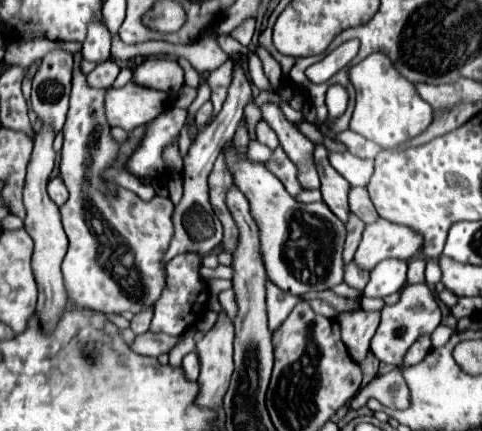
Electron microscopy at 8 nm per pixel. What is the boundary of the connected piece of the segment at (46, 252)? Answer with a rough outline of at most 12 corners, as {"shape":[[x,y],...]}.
{"shape":[[53,132],[35,136],[23,202],[35,242],[37,316],[53,328],[65,312],[61,262],[67,236],[47,196]]}

